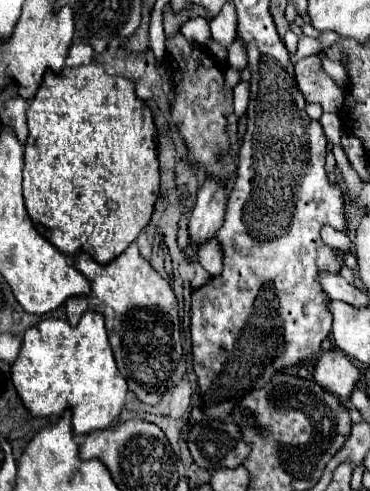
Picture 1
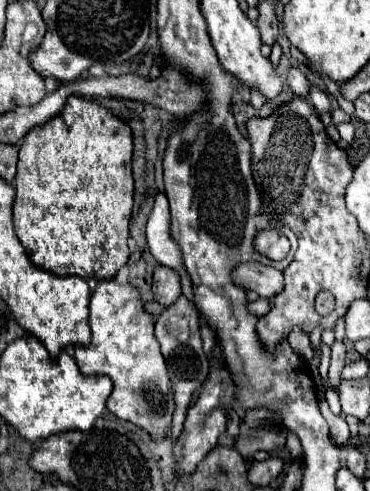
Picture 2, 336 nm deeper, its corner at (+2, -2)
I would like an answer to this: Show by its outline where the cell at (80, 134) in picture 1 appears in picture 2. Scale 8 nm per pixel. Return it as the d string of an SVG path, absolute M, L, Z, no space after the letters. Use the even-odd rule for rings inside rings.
M73 96L67 100L63 112L49 120L43 126L37 126L29 130L21 142L19 148L19 162L17 162L17 176L15 176L15 206L13 206L13 224L17 238L21 240L29 260L55 276L81 276L81 278L93 278L93 280L109 280L117 274L121 266L127 264L129 258L129 218L133 208L133 174L131 174L131 152L133 152L133 138L127 124L119 124L119 118L115 118L107 108L99 106L95 100L85 100L79 96Z

